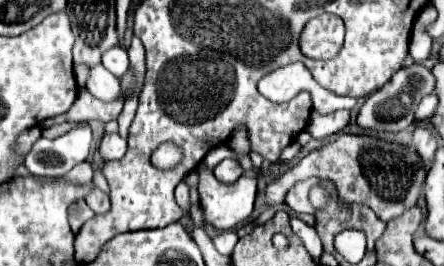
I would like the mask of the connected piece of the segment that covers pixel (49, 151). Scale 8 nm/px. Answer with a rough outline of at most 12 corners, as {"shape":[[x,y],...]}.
{"shape":[[91,128],[39,138],[25,158],[35,176],[63,176],[87,160]]}

